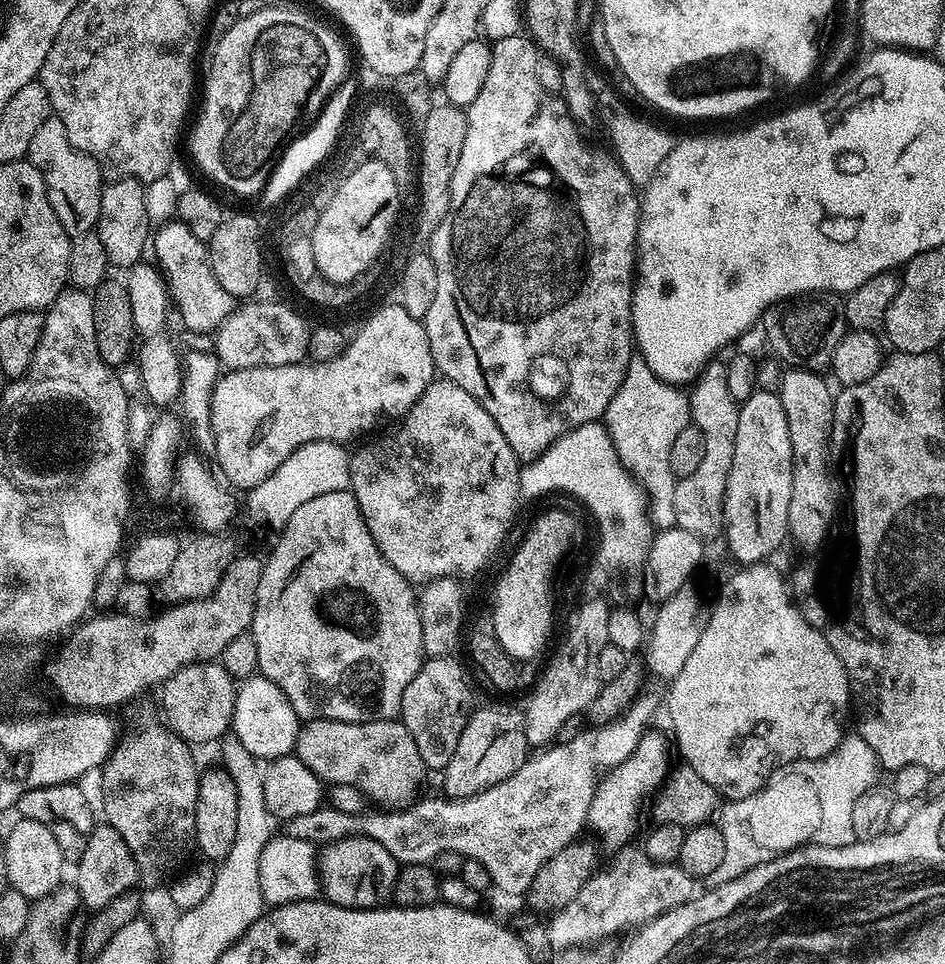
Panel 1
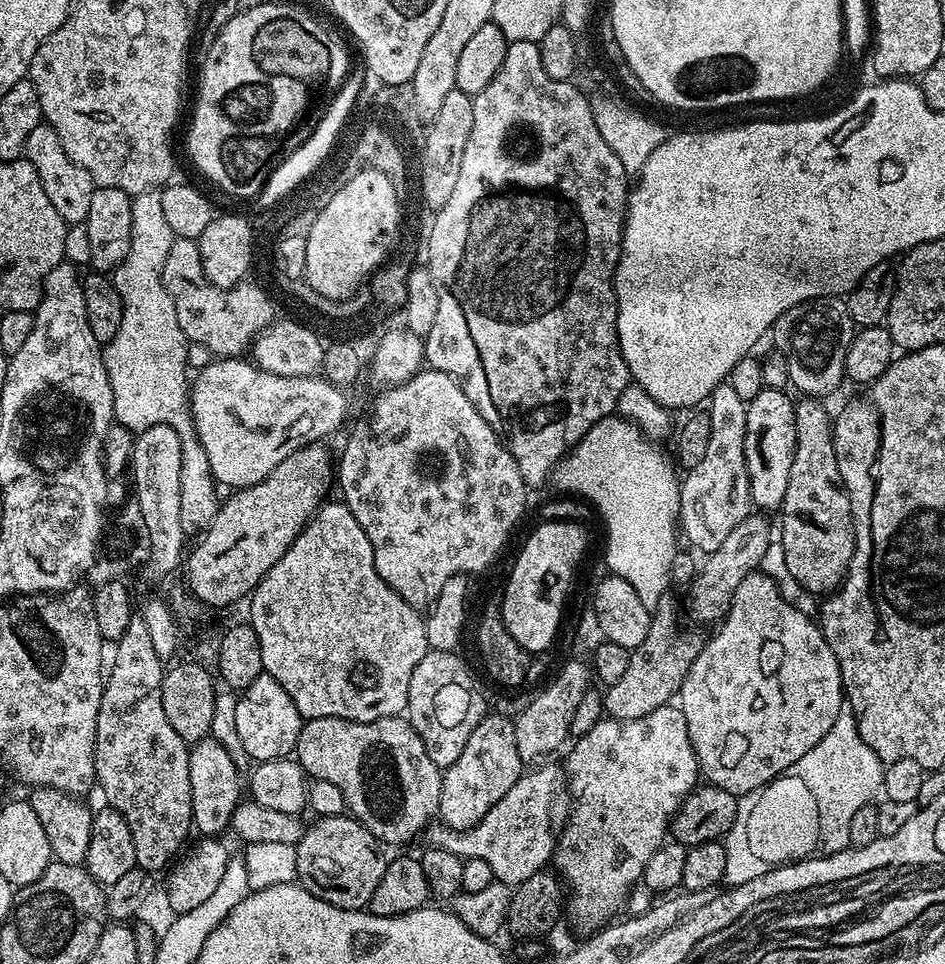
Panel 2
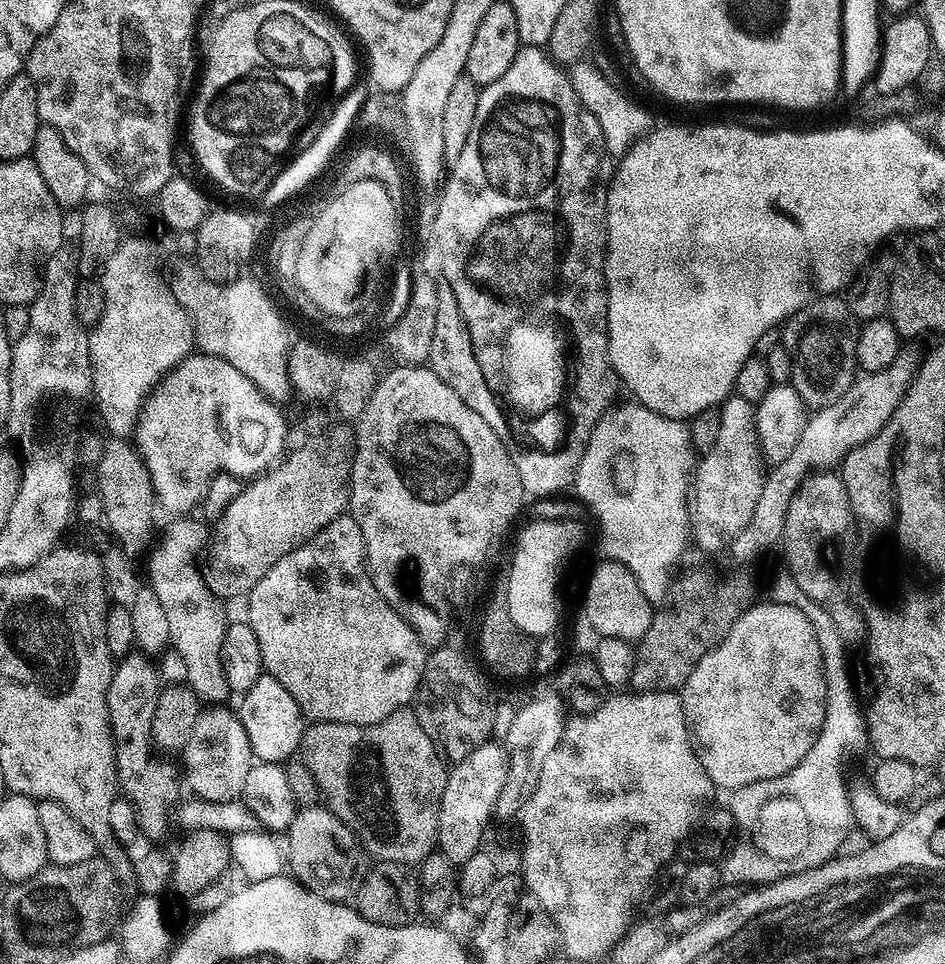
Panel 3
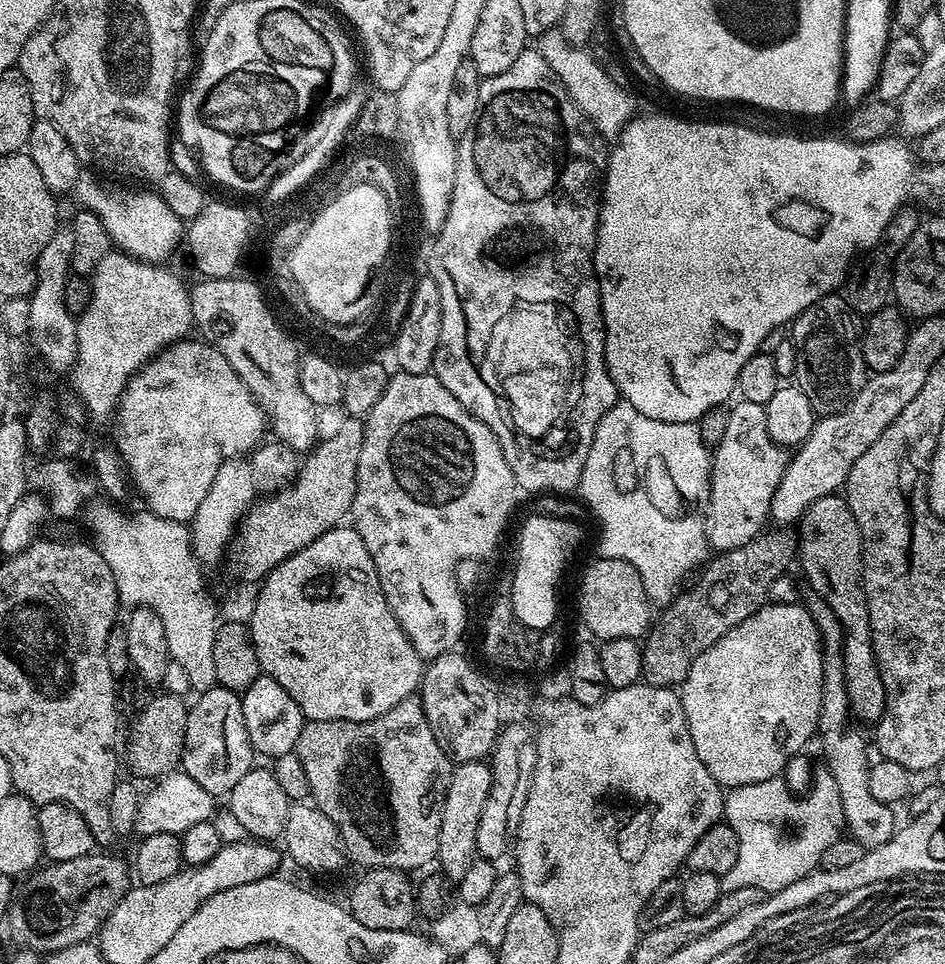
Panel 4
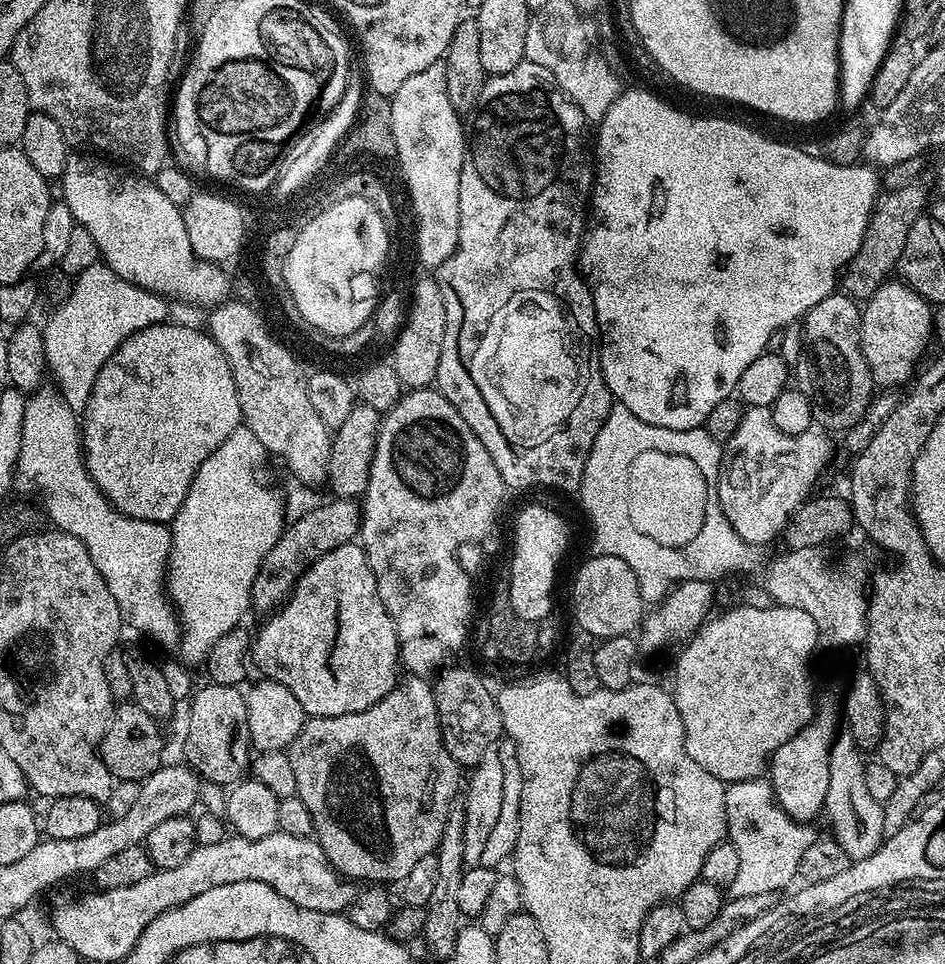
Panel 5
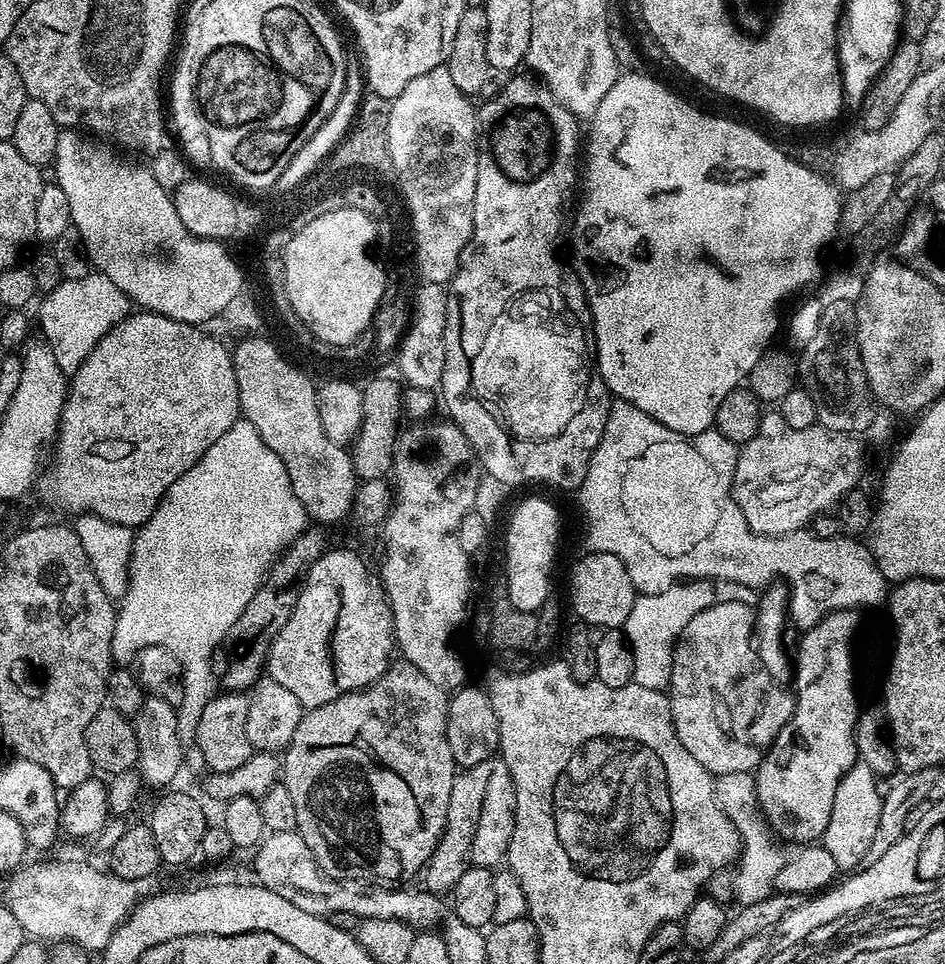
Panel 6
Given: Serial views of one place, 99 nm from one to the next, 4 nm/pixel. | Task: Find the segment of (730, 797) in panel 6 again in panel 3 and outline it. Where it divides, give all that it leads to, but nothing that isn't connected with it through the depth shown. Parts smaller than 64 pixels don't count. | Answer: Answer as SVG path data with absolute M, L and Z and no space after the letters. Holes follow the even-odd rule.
M822 652L822 666L826 678L826 718L814 746L810 746L806 753L806 758L802 758L802 762L798 762L794 770L778 778L750 782L750 786L742 786L731 793L730 811L736 820L736 828L748 835L752 849L748 852L748 860L723 861L722 880L725 884L769 884L771 880L777 880L786 874L810 870L837 855L842 846L842 838L846 838L846 834L850 834L854 826L850 783L844 777L844 756L856 756L863 748L869 747L866 716L862 711L862 704L856 701L856 696L852 693L849 653L840 656L840 668L832 672L832 656L828 656L828 652Z

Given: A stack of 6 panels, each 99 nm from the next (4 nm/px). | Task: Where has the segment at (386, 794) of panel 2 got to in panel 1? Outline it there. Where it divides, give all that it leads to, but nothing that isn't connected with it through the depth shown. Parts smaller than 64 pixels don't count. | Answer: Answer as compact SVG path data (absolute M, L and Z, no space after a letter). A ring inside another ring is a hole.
M399 719L379 720L378 722L338 722L337 720L310 720L300 725L296 739L295 756L301 760L325 785L345 784L354 786L362 793L365 801L372 800L377 809L399 810L416 803L421 795L420 787L424 784L426 769L410 730Z

